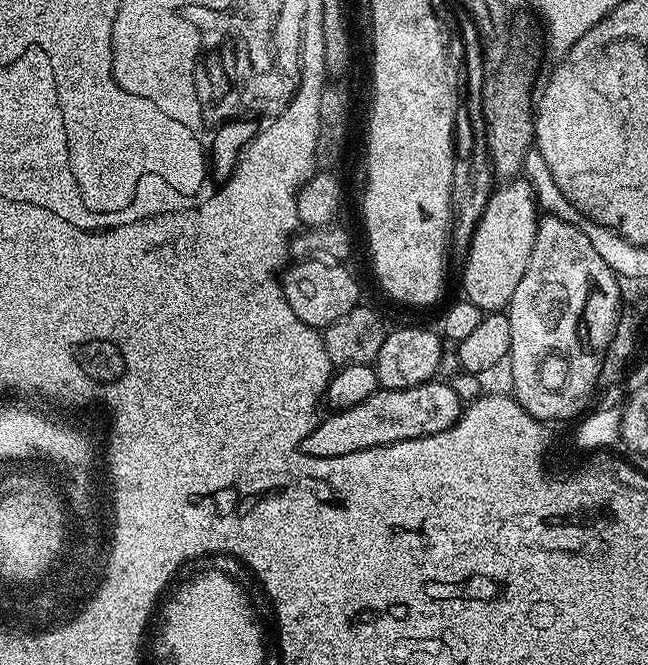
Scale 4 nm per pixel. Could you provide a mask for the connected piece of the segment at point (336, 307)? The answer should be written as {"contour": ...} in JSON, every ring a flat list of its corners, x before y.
{"contour":[[304,258,301,264,289,267,282,276,282,287,286,302,290,302,290,310,306,322,306,326,317,330,325,330,332,323,350,314,361,303,360,284,344,269,340,262,329,262,324,258]]}

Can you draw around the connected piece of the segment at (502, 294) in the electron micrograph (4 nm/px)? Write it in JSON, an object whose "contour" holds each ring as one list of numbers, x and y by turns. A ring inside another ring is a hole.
{"contour":[[524,178,501,183,499,187,493,196,491,193,485,199,484,213,463,261,463,295,484,314,504,312,510,298,514,298,514,290,518,282,522,282,522,274,526,274,526,266,530,262,538,223,536,196]]}

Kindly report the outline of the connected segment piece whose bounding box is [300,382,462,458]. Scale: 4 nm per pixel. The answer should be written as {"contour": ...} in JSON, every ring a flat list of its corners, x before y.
{"contour":[[448,382,436,383,409,388,380,388,364,402,344,411,333,411,325,420,323,417,302,441,300,448,318,458,338,458,342,454,354,454,374,446,387,446,394,442,406,442,410,438,438,434,455,424,460,417,462,403]]}

